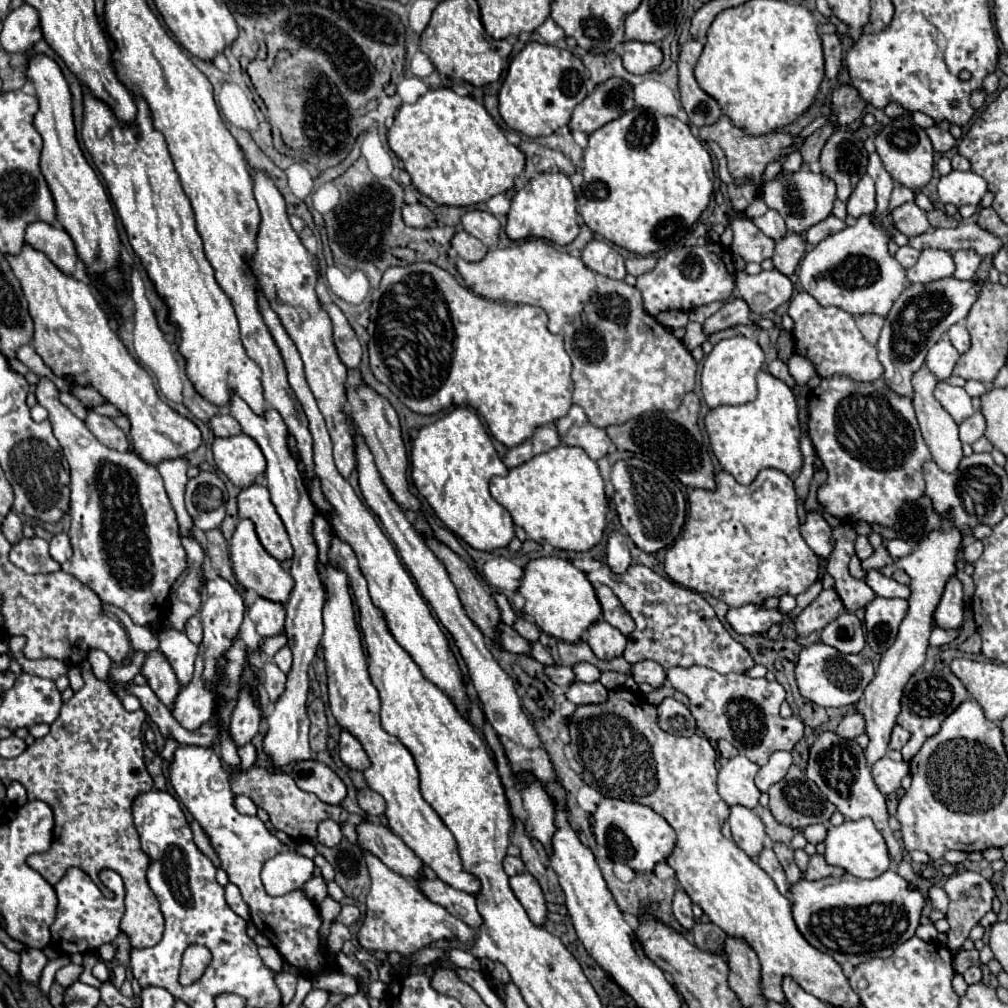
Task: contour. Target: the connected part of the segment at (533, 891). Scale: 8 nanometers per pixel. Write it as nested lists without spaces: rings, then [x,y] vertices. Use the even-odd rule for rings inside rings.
[[[521,873],[511,877],[509,883],[513,885],[511,889],[515,897],[521,901],[521,905],[525,907],[529,919],[541,927],[547,921],[547,901],[537,879],[531,873]]]

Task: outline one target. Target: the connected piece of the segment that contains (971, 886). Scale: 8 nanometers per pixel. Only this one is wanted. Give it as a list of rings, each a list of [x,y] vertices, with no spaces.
[[[973,871],[951,875],[943,889],[951,899],[947,909],[947,921],[951,925],[951,931],[947,933],[947,947],[955,951],[961,949],[969,931],[981,921],[981,917],[991,911],[995,891],[983,875]]]

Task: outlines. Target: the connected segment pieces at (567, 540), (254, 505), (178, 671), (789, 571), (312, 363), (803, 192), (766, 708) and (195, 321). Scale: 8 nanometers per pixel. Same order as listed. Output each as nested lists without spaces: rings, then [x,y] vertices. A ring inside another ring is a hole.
[[[559,445],[543,455],[537,455],[535,459],[511,469],[509,475],[491,479],[489,491],[493,499],[511,513],[513,523],[523,527],[529,539],[537,541],[539,545],[549,543],[563,551],[583,553],[583,551],[593,549],[605,535],[605,525],[607,525],[605,481],[597,469],[597,463],[581,447]]]
[[[255,483],[243,489],[237,497],[237,503],[239,517],[247,517],[255,523],[257,537],[261,539],[261,545],[267,549],[267,553],[271,553],[277,561],[291,559],[293,547],[279,513],[271,503],[271,493],[267,487]]]
[[[165,629],[159,633],[159,651],[167,657],[171,663],[177,679],[181,685],[191,683],[193,671],[195,671],[195,659],[199,653],[199,647],[193,645],[185,633],[179,633],[175,629]]]
[[[763,469],[751,485],[741,485],[727,471],[719,471],[715,483],[717,487],[713,491],[693,489],[689,493],[689,511],[681,537],[665,553],[665,573],[677,585],[709,593],[725,601],[729,607],[763,603],[773,595],[799,595],[807,591],[817,579],[819,557],[799,533],[797,495],[791,477],[779,469]]]
[[[255,171],[255,199],[261,209],[261,227],[257,233],[257,253],[251,259],[251,267],[259,279],[261,291],[267,297],[271,309],[279,315],[285,331],[293,339],[299,355],[305,363],[307,383],[317,399],[317,405],[325,417],[329,435],[333,439],[333,459],[343,477],[349,477],[355,467],[355,431],[351,423],[351,415],[345,411],[347,403],[347,365],[341,361],[335,341],[333,327],[327,311],[321,307],[319,295],[315,291],[317,285],[317,269],[313,265],[313,255],[303,247],[299,235],[293,231],[287,211],[285,199],[275,187],[275,183],[265,175]]]
[[[803,167],[795,173],[781,171],[773,181],[769,181],[761,187],[759,195],[767,203],[769,209],[775,209],[785,219],[785,225],[789,231],[801,235],[809,227],[817,225],[819,221],[823,221],[831,215],[833,201],[835,201],[835,181],[825,177],[823,173],[813,173],[807,167]]]
[[[673,667],[667,671],[669,683],[689,697],[689,711],[697,721],[697,727],[707,739],[729,741],[741,755],[749,757],[757,765],[765,765],[773,751],[793,751],[803,739],[803,721],[797,717],[783,719],[779,707],[785,701],[785,689],[767,679],[751,679],[747,675],[719,675],[707,667]]]
[[[87,87],[83,89],[83,105],[83,143],[107,183],[131,247],[141,257],[157,293],[165,297],[169,305],[169,319],[181,327],[183,341],[179,351],[187,361],[189,379],[211,403],[225,407],[229,403],[229,393],[235,391],[257,415],[261,415],[265,411],[265,399],[259,365],[247,357],[239,339],[239,325],[231,299],[219,287],[215,271],[205,257],[191,201],[181,189],[163,135],[155,131],[151,123],[145,97],[135,95],[137,117],[129,125],[119,121],[113,109]]]

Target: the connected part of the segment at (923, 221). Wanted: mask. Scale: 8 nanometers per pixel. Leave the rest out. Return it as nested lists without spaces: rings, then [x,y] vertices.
[[[903,203],[901,207],[893,209],[891,215],[893,215],[895,229],[901,231],[901,233],[903,231],[919,231],[919,235],[921,235],[921,233],[927,233],[929,231],[927,215],[915,203]]]

